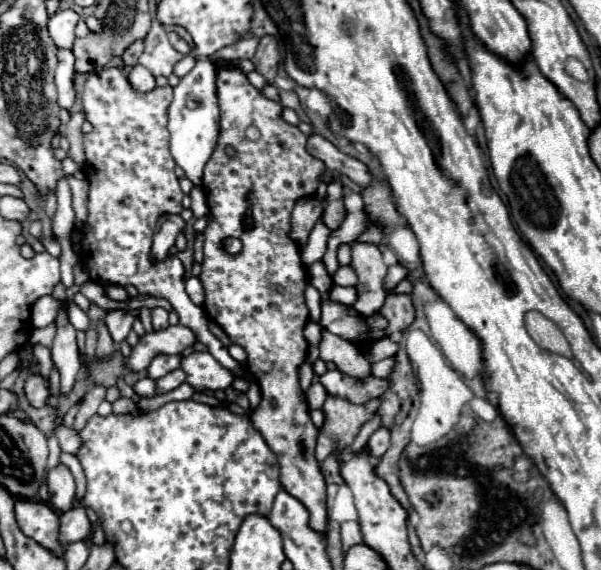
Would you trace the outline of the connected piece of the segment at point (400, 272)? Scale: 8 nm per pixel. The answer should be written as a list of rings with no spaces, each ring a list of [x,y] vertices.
[[[400,263],[388,267],[388,273],[384,277],[384,291],[390,291],[396,287],[396,283],[400,283],[406,277],[406,267],[402,267]]]

